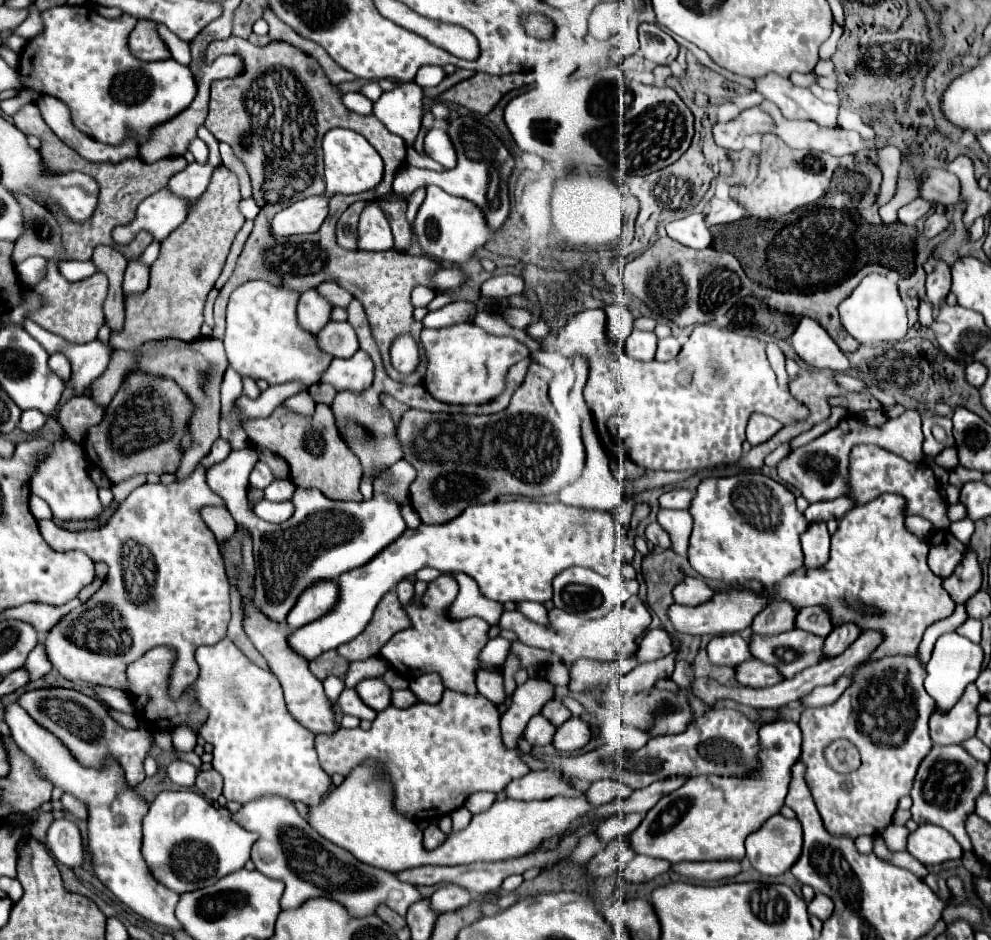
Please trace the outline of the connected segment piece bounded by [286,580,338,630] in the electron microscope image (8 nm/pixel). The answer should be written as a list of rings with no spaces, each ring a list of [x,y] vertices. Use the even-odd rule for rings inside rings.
[[[332,580],[318,582],[298,598],[296,606],[290,610],[286,618],[286,624],[292,630],[310,624],[316,618],[324,616],[328,610],[332,610],[336,600],[338,600],[338,584]]]

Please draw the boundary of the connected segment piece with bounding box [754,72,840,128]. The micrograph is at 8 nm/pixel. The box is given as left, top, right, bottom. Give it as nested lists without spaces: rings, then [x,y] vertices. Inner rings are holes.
[[[774,72],[756,78],[754,84],[756,92],[760,92],[766,100],[774,102],[786,118],[812,120],[824,128],[840,128],[838,106],[822,102],[808,88],[800,88],[792,84],[788,78],[782,78]]]

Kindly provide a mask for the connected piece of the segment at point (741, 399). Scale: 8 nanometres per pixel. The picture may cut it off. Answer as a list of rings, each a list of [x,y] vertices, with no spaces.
[[[584,310],[584,312],[578,312],[578,314],[570,316],[566,320],[566,324],[558,330],[558,344],[560,344],[560,352],[566,354],[568,358],[574,358],[576,354],[582,354],[582,356],[588,358],[590,374],[588,374],[588,382],[584,386],[584,400],[588,398],[588,408],[594,414],[594,420],[602,422],[602,418],[604,418],[604,422],[606,422],[606,426],[617,444],[619,442],[624,444],[622,447],[619,447],[619,453],[630,458],[634,464],[638,464],[642,468],[648,468],[648,470],[674,470],[674,472],[682,472],[682,470],[704,470],[704,468],[736,464],[738,458],[742,456],[742,444],[746,440],[744,430],[746,430],[750,414],[758,412],[758,414],[772,416],[778,422],[782,422],[784,426],[790,426],[790,422],[802,422],[802,418],[806,418],[806,414],[808,414],[808,410],[806,410],[806,406],[802,406],[802,402],[794,400],[790,392],[782,392],[780,386],[776,384],[776,374],[770,368],[768,358],[766,358],[766,344],[762,340],[754,338],[756,346],[726,346],[726,330],[724,328],[716,328],[716,326],[708,326],[708,324],[698,324],[692,330],[688,342],[682,346],[680,354],[674,360],[668,360],[668,362],[656,362],[656,360],[652,360],[652,362],[636,362],[632,358],[626,358],[624,354],[614,354],[612,352],[612,344],[606,342],[606,314],[604,314],[604,310]]]

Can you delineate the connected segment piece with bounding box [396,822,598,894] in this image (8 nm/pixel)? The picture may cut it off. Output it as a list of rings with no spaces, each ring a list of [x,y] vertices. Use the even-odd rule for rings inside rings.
[[[592,822],[592,824],[586,824],[582,826],[580,830],[576,830],[574,834],[566,836],[560,846],[552,852],[530,852],[530,854],[524,854],[520,858],[512,858],[512,860],[504,860],[504,862],[492,862],[492,864],[484,864],[484,862],[474,862],[474,864],[466,864],[466,866],[420,866],[420,868],[412,868],[412,870],[404,870],[402,874],[396,874],[400,880],[404,882],[410,882],[414,886],[420,886],[418,882],[424,882],[422,886],[432,886],[432,884],[456,884],[456,886],[462,886],[466,890],[470,890],[472,894],[486,894],[486,892],[496,892],[502,884],[504,878],[512,876],[512,874],[522,874],[524,870],[528,868],[538,868],[538,866],[544,866],[546,862],[552,862],[556,858],[562,858],[562,854],[568,854],[568,850],[576,844],[576,840],[588,832],[594,832],[598,826],[598,822]]]

